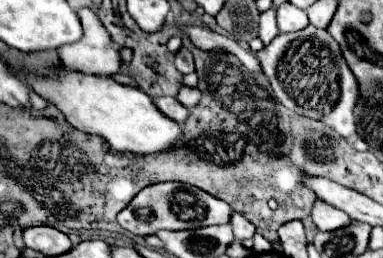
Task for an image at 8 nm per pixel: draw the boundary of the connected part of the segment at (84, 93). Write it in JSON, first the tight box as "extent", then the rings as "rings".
{"extent":[16,69,182,155],"rings":[[[62,69],[58,75],[52,77],[24,77],[18,71],[16,75],[28,81],[34,87],[34,91],[42,95],[46,101],[52,101],[56,107],[60,107],[70,125],[106,139],[110,147],[116,151],[128,151],[134,155],[156,155],[172,151],[180,145],[182,127],[174,119],[164,117],[164,113],[156,107],[152,97],[148,97],[138,87],[120,85],[110,77],[80,75],[68,69]]]}

